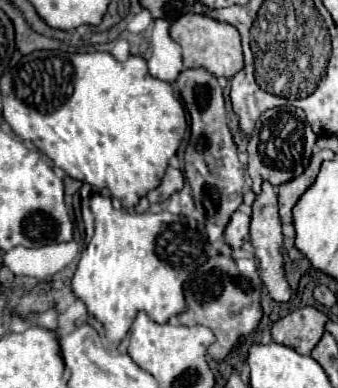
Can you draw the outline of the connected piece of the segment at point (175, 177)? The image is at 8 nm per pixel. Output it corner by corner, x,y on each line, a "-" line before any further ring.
170,166
168,172
166,172
166,176
164,176
164,180
162,180
162,184
158,186
160,198
162,198
162,200
170,198
170,196
172,196
174,192
178,192
182,186
184,186
184,176
182,176
182,172

